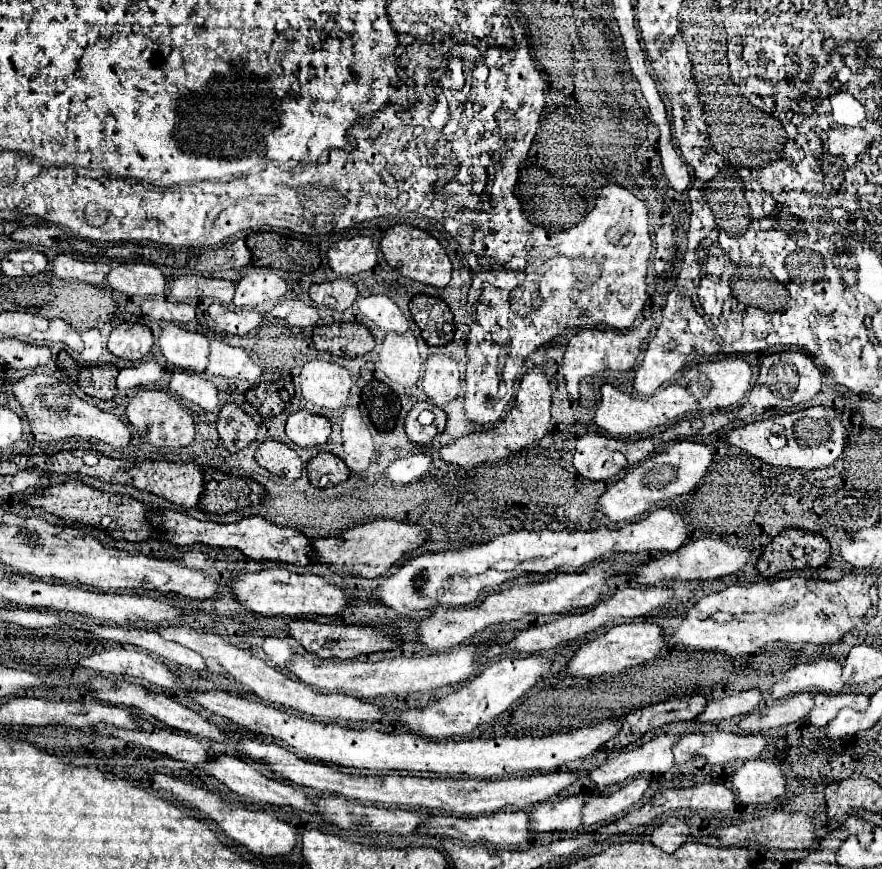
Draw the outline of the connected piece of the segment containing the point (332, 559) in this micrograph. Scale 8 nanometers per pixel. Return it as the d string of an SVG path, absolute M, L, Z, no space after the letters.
M376 519L372 523L358 525L354 529L348 529L340 533L338 537L324 537L314 539L314 553L312 561L328 565L336 575L342 577L382 577L396 561L402 559L402 555L418 549L426 539L426 533L420 525L408 525L398 523L392 519Z

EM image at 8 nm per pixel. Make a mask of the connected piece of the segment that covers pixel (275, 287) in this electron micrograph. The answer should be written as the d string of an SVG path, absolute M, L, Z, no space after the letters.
M264 269L242 277L236 283L236 295L232 303L236 307L256 307L264 301L278 301L286 295L288 283L278 271Z

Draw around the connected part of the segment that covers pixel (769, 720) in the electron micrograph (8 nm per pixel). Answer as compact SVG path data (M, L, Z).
M810 693L792 695L784 699L784 703L774 703L766 711L746 715L738 727L744 733L762 733L768 729L778 729L782 725L790 725L807 718L814 707L814 699Z

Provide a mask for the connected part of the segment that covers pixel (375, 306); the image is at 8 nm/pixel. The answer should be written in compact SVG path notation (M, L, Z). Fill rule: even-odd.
M370 295L358 303L360 313L376 323L384 331L404 333L408 331L408 321L398 309L398 305L386 295Z

